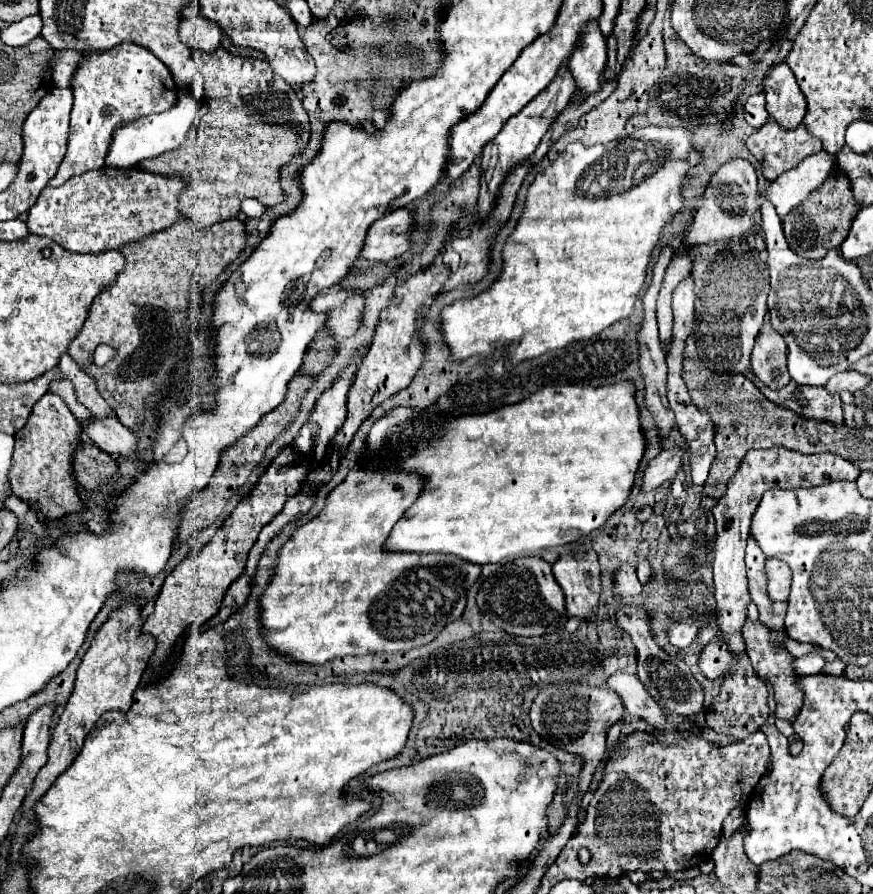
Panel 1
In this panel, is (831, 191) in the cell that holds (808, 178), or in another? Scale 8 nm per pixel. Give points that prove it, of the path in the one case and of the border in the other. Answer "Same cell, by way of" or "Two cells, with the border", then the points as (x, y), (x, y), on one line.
Two cells, with the border (781, 217), (787, 216), (796, 206), (805, 202), (822, 184), (825, 184), (834, 166), (837, 165)

